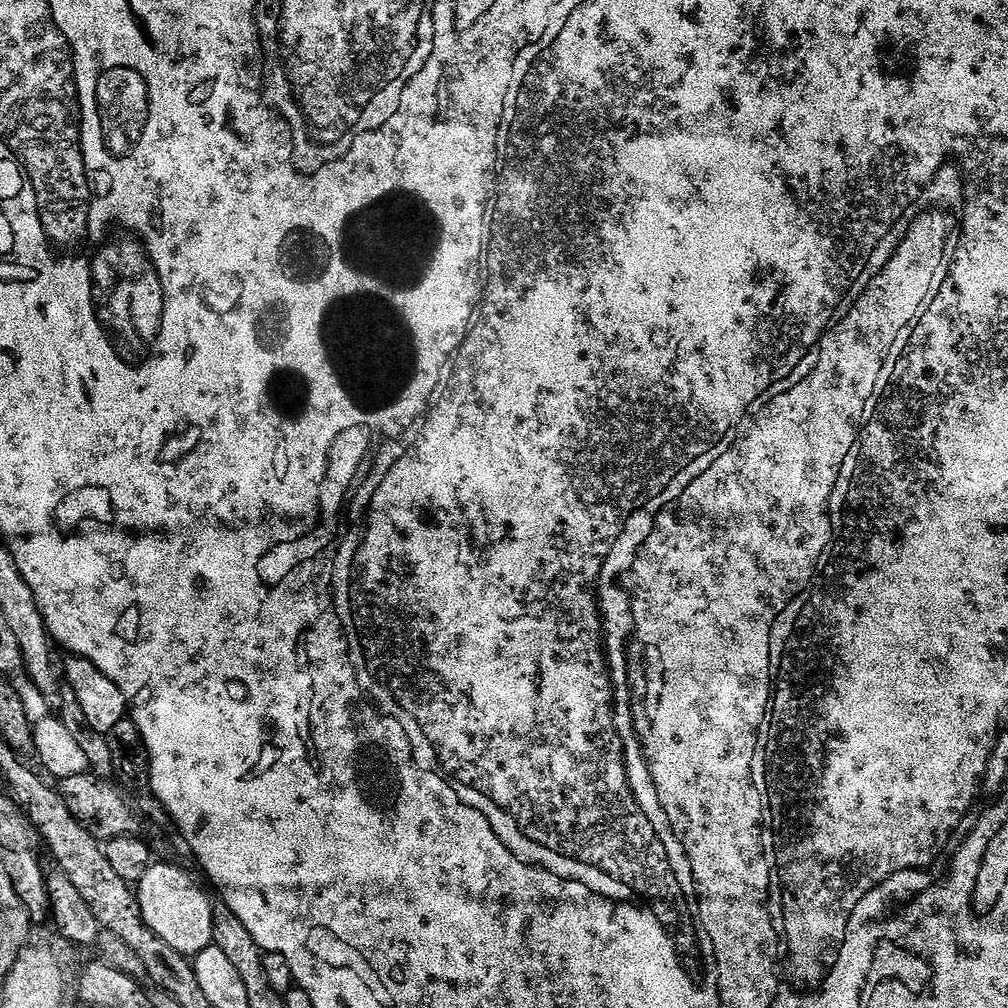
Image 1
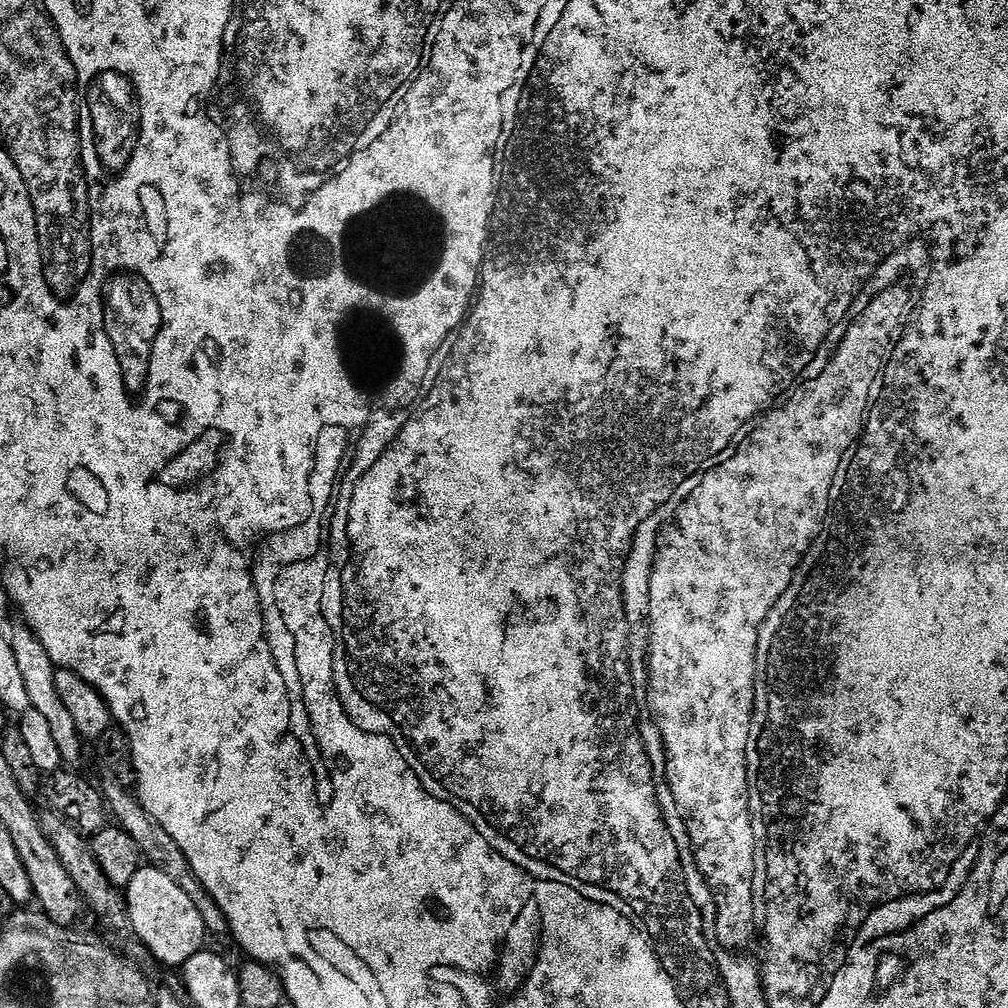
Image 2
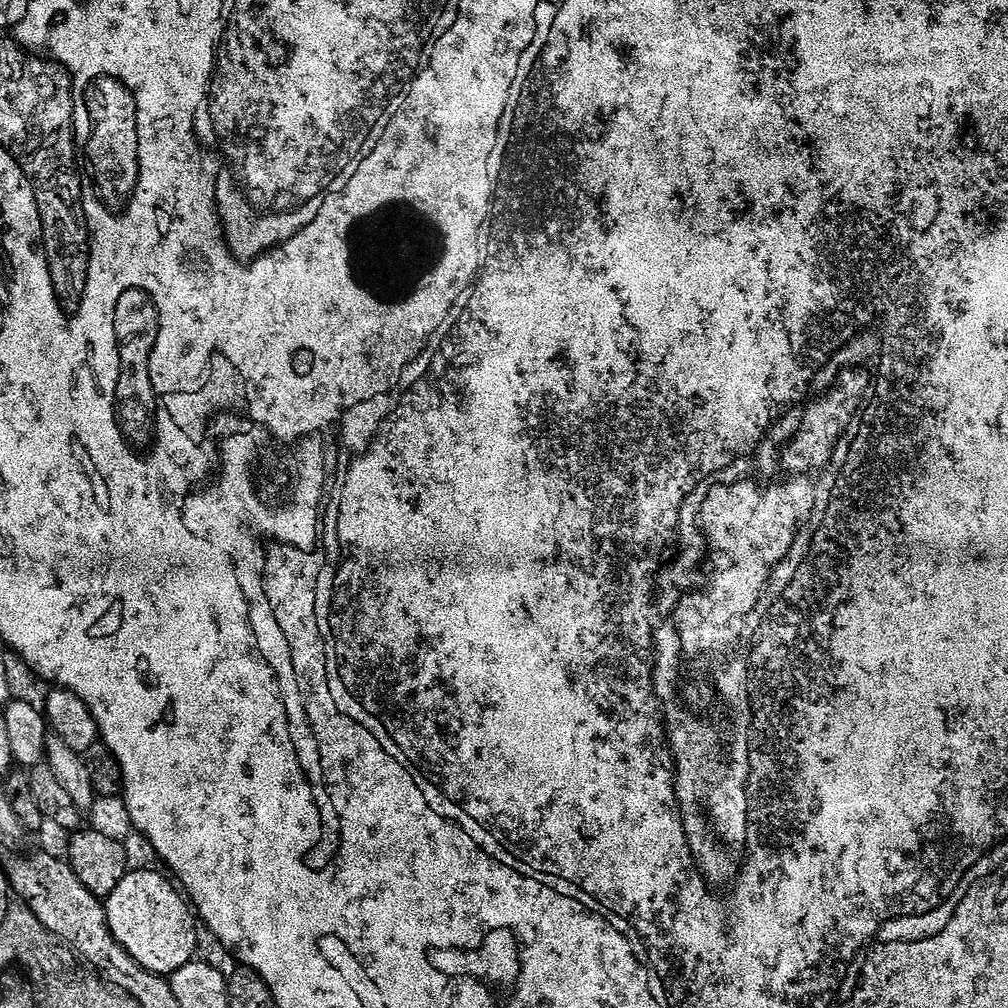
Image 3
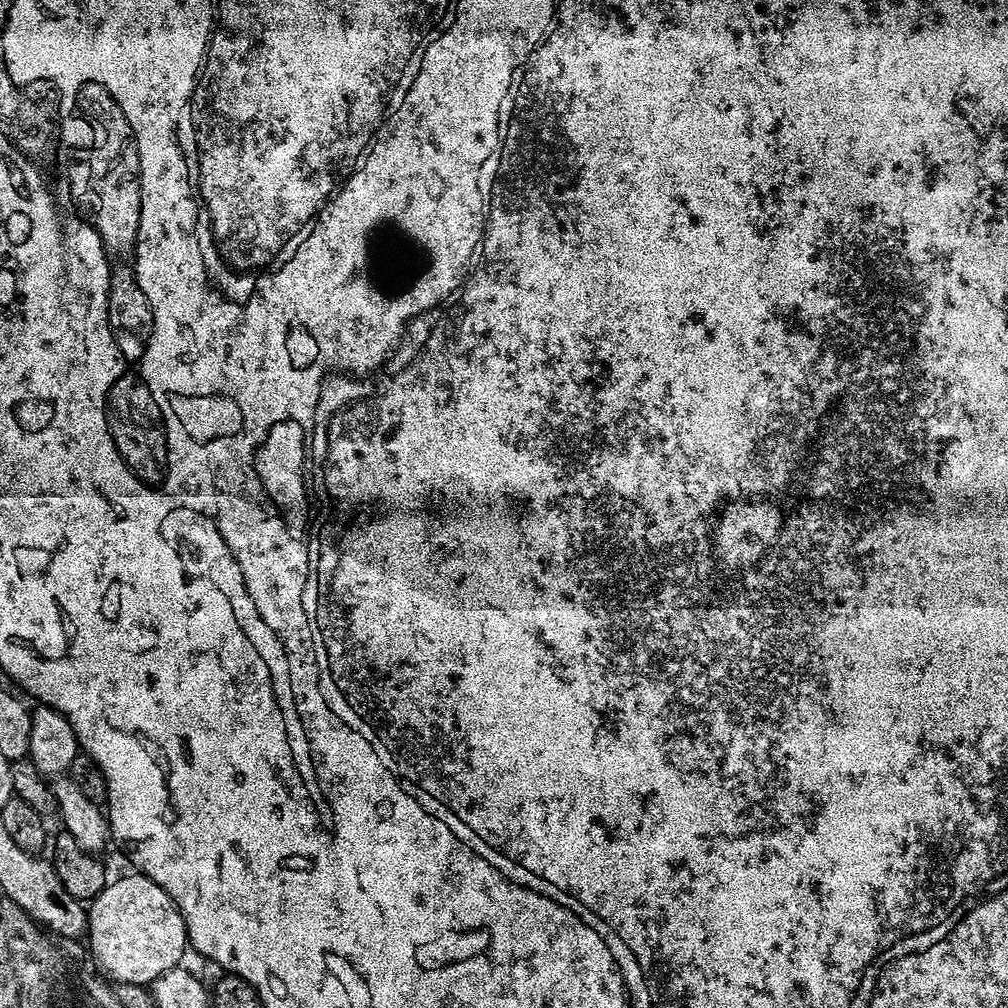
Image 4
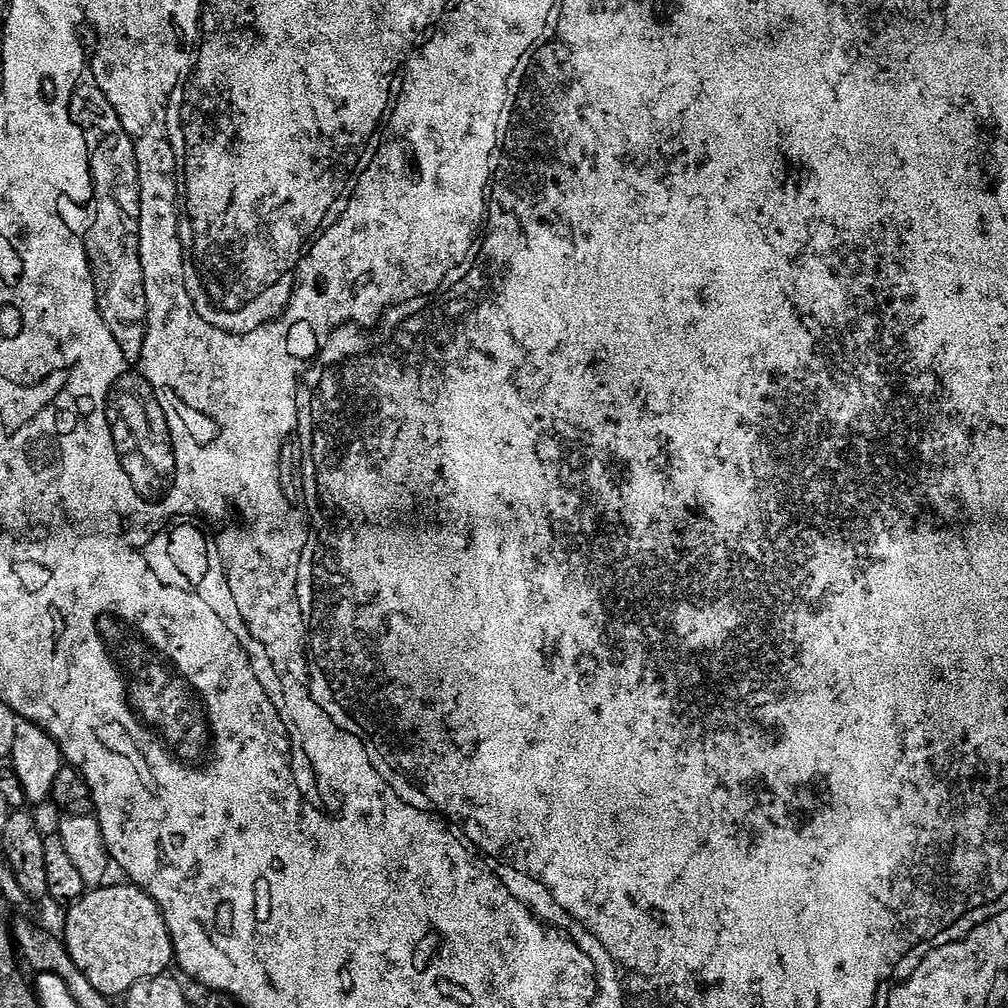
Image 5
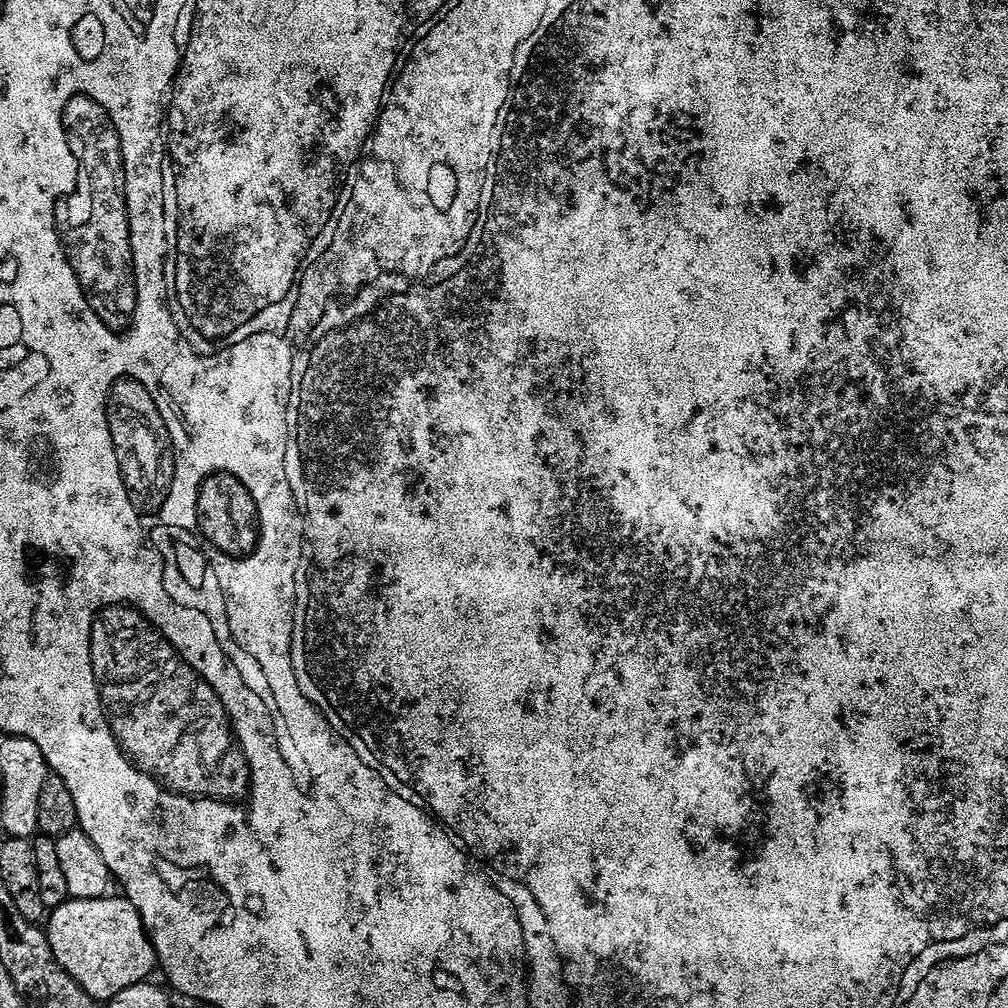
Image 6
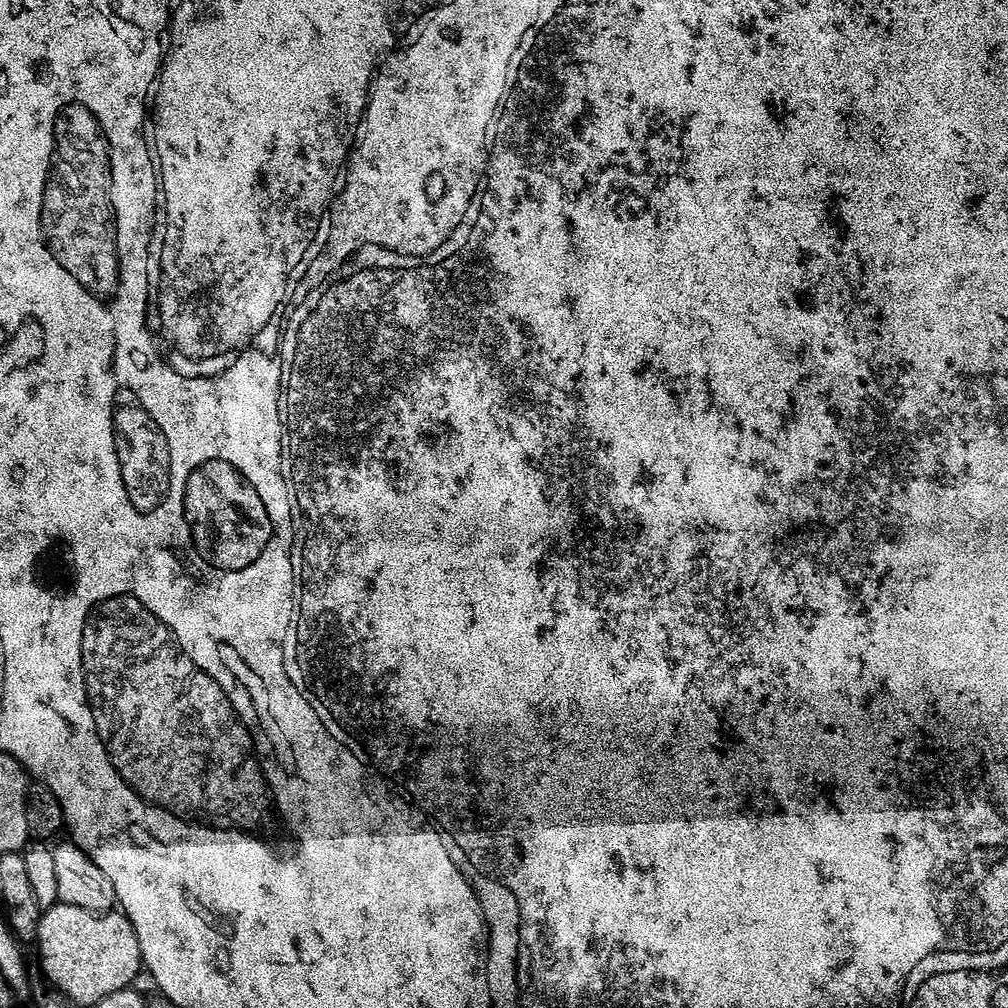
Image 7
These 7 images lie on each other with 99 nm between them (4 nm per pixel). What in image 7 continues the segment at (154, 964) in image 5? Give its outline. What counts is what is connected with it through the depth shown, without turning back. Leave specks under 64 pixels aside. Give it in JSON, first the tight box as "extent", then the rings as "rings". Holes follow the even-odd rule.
{"extent":[36,903,144,1006],"rings":[[[59,903],[41,915],[36,938],[38,949],[40,948],[40,964],[44,967],[49,982],[52,983],[49,985],[55,991],[63,992],[73,1005],[98,1006],[106,998],[110,998],[110,994],[129,991],[135,985],[132,983],[139,978],[140,972],[142,976],[144,959],[138,942],[138,934],[123,911],[113,910],[101,914],[82,910],[78,906]]]}

